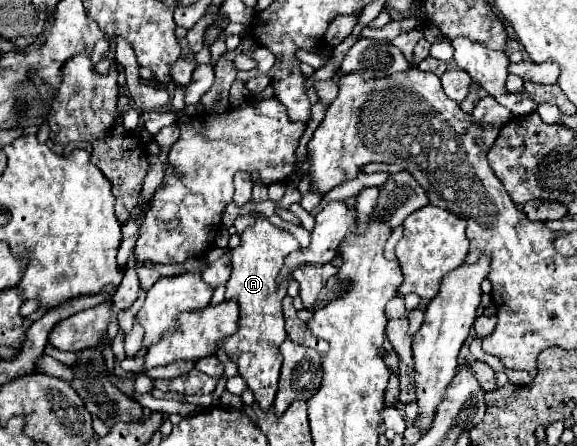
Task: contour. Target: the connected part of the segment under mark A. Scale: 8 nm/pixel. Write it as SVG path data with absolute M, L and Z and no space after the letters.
M258 214L254 226L240 234L240 246L230 250L232 256L232 276L226 284L226 300L236 300L240 306L240 326L238 332L226 338L220 348L238 364L240 376L246 380L248 388L254 392L256 402L262 410L268 410L274 402L278 390L278 374L282 364L282 354L278 346L286 340L282 301L287 295L290 278L278 282L280 270L288 254L298 250L298 240L284 228L276 228L264 214Z

